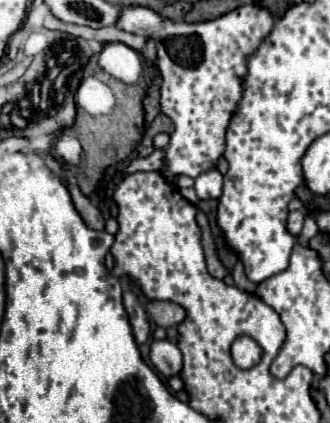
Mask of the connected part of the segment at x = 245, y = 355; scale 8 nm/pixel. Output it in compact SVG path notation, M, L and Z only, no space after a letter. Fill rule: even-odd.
M239 336L231 346L231 354L233 354L233 362L239 368L251 368L257 364L255 340L243 340L243 336Z

